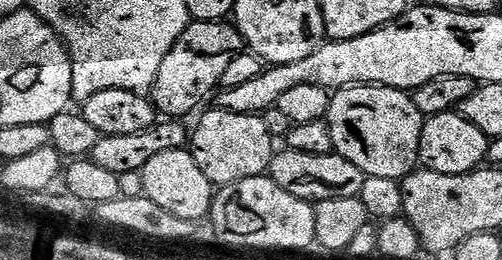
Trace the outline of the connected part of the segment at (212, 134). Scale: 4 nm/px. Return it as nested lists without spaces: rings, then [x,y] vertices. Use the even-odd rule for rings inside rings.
[[[216,106],[210,108],[210,112],[200,113],[201,121],[191,132],[191,151],[195,162],[199,162],[199,170],[203,170],[215,186],[266,175],[273,161],[275,137],[267,130],[264,119],[260,115],[235,114]]]

